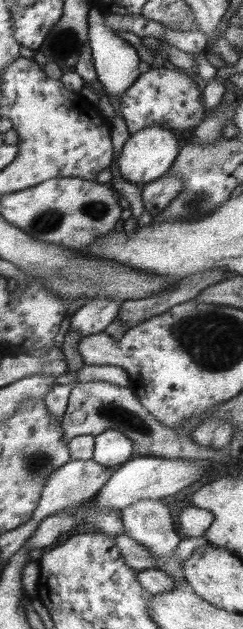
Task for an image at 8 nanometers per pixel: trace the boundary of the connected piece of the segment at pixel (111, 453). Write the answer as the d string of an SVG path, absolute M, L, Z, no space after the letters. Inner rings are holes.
M109 429L95 436L95 449L92 460L107 466L120 465L131 459L133 441L121 431Z

